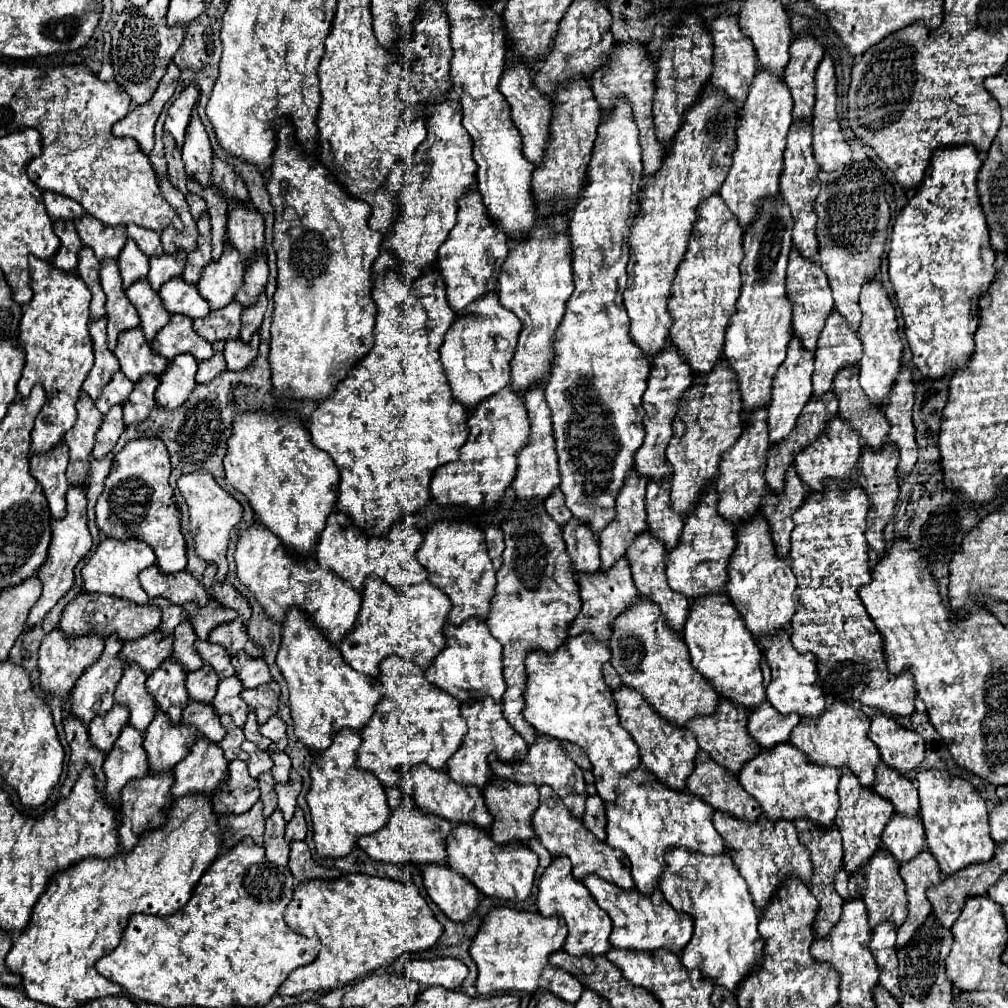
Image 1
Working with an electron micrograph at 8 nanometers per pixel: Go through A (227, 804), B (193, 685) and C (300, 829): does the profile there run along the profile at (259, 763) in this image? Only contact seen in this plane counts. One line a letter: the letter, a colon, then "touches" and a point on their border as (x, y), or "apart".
A: touches (249, 772)
B: apart
C: apart

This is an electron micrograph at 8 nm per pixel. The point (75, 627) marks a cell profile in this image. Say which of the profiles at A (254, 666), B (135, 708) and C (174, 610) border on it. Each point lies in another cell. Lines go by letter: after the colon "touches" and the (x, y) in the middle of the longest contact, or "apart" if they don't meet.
A: apart
B: apart
C: touches (160, 610)

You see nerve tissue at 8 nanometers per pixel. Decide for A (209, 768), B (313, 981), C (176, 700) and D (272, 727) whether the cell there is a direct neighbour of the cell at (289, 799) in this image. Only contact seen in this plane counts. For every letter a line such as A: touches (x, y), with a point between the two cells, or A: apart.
A: apart
B: apart
C: apart
D: apart

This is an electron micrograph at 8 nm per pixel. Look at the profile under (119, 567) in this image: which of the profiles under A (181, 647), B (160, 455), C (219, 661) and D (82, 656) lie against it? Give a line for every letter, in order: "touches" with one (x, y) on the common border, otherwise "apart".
A: apart
B: touches (135, 539)
C: apart
D: apart

